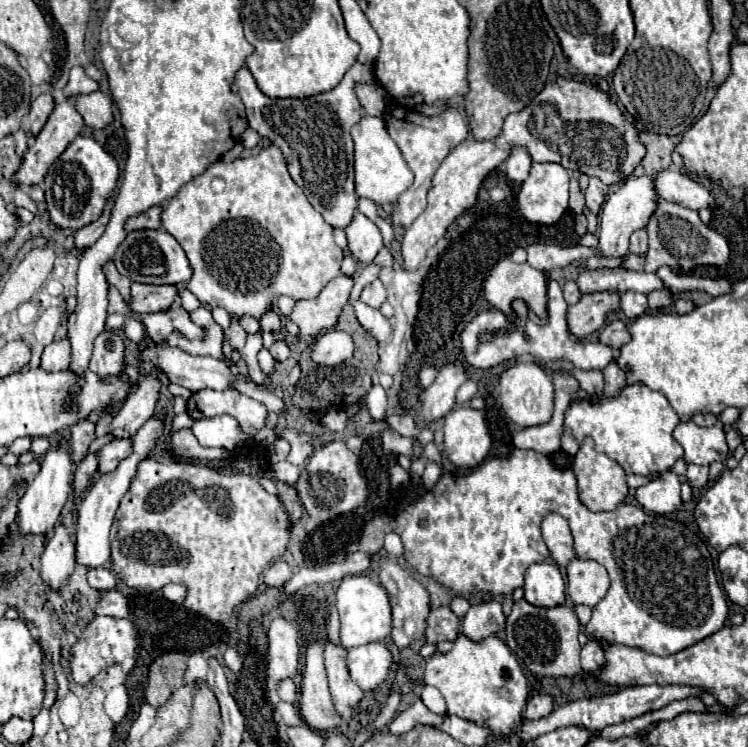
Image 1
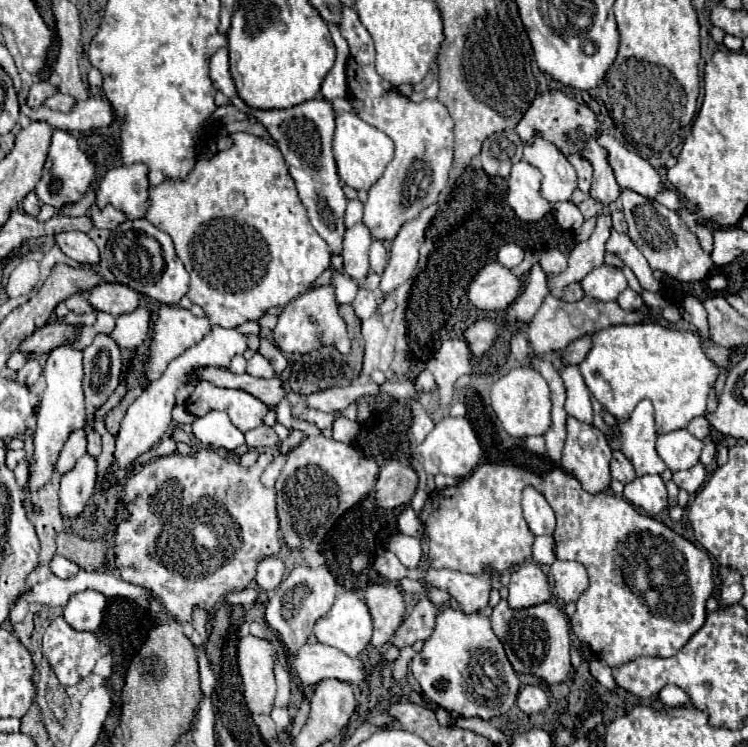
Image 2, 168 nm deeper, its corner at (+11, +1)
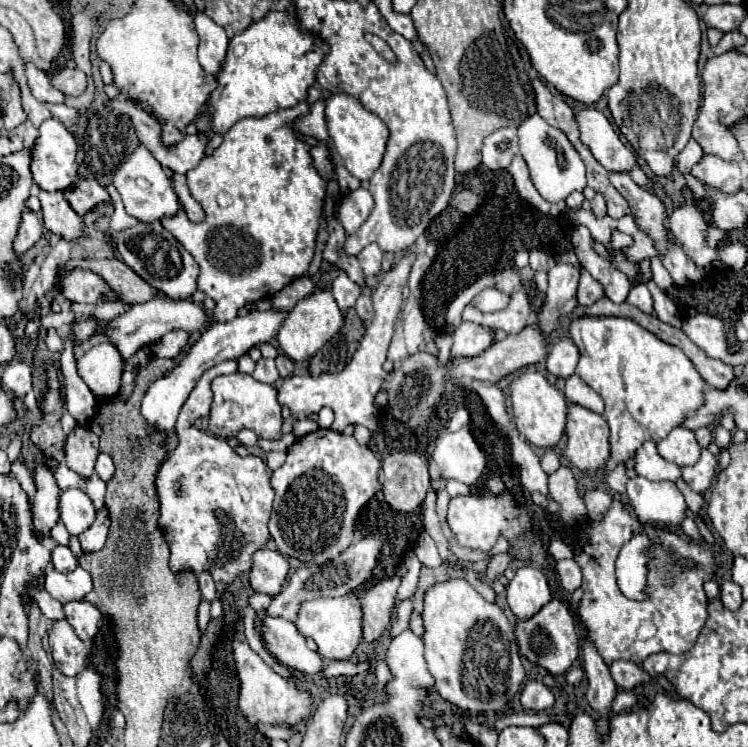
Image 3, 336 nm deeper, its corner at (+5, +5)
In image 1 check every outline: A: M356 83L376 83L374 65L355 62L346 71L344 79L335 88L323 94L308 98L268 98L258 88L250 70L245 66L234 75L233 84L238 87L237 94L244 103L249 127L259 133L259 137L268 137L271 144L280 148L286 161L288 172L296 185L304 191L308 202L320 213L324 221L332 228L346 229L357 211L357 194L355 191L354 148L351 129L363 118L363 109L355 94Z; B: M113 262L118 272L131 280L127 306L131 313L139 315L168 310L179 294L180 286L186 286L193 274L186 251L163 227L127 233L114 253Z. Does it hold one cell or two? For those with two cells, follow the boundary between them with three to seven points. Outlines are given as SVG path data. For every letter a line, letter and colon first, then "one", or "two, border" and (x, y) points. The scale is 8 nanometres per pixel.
A: one
B: two, border (131, 283), (137, 281), (150, 284), (170, 284), (178, 288)

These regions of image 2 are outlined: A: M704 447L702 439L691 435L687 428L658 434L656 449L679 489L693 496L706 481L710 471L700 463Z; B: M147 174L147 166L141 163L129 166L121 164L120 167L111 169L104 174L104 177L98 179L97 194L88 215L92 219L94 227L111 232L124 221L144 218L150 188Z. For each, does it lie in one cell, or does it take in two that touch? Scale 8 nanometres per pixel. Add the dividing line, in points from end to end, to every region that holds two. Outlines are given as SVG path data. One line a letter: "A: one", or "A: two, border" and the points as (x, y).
A: two, border (699, 462), (689, 468), (672, 472)
B: two, border (94, 203), (98, 208), (112, 204), (128, 219)

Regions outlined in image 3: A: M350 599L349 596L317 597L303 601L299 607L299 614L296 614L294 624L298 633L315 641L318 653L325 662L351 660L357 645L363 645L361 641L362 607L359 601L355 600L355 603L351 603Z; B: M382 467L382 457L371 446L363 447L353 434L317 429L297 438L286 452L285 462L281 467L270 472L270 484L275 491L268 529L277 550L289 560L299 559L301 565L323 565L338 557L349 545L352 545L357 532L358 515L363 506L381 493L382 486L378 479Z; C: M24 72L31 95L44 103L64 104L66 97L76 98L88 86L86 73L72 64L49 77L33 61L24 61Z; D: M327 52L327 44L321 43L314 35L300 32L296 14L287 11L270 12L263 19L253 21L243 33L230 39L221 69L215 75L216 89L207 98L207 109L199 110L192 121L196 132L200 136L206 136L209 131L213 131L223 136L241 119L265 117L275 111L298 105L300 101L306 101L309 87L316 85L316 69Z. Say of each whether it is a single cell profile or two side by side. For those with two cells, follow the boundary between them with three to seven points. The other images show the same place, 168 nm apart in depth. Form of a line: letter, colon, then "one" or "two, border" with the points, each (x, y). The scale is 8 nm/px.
A: one
B: one
C: two, border (51, 77), (49, 81), (66, 96)
D: one

